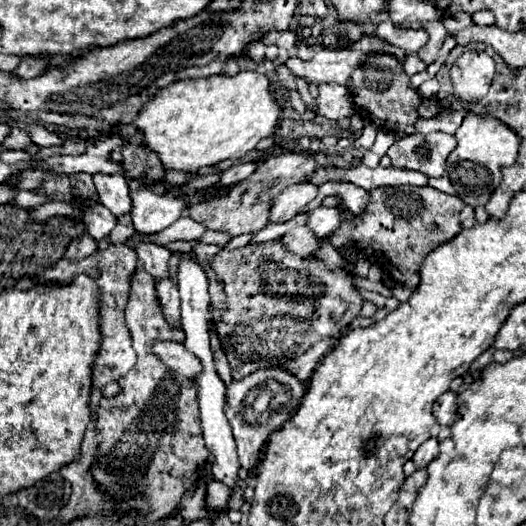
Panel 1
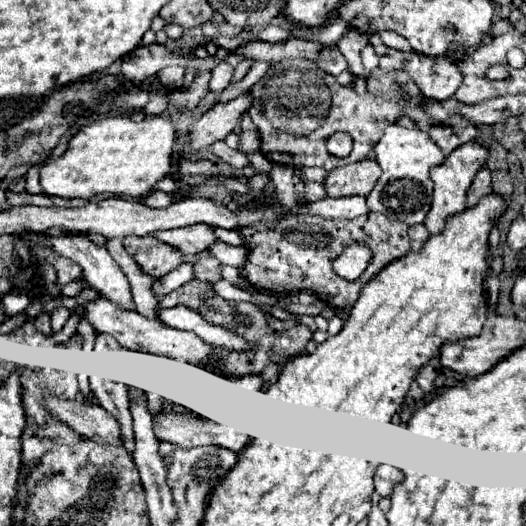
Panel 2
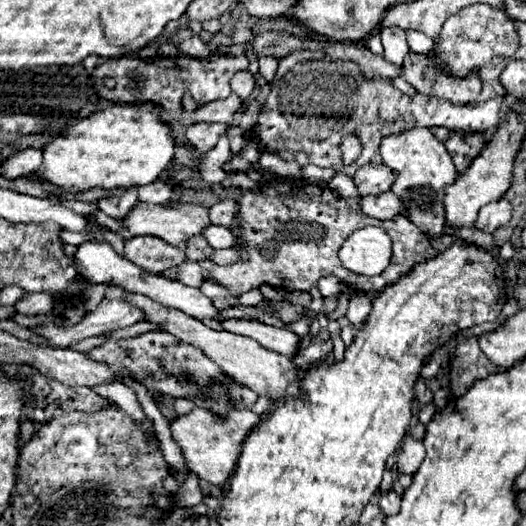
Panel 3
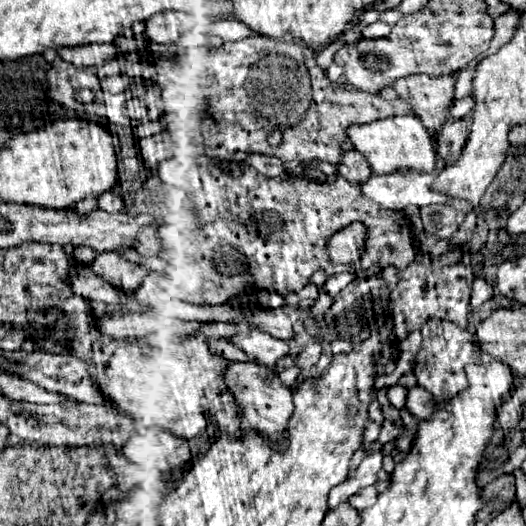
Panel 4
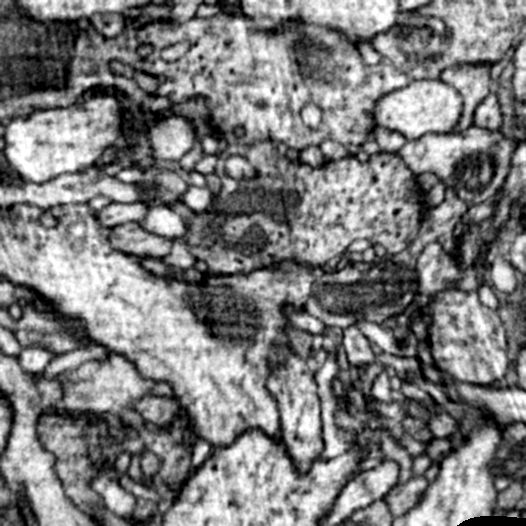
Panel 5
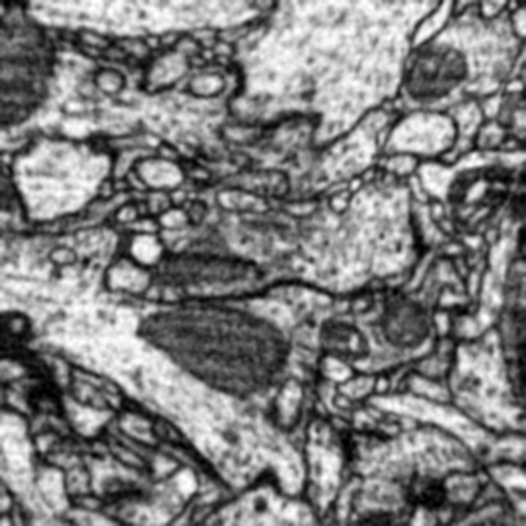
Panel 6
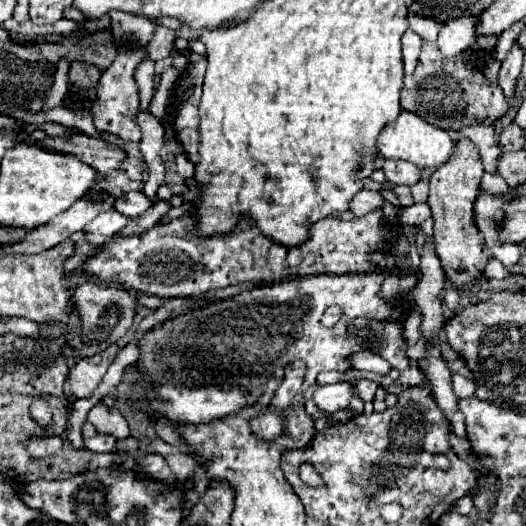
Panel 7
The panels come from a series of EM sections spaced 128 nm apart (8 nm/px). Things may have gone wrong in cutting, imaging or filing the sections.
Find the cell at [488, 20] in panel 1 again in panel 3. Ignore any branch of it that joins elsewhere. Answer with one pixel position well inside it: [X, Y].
[418, 42]

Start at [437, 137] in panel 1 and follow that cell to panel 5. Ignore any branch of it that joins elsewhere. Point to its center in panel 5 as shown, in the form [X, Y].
[391, 142]

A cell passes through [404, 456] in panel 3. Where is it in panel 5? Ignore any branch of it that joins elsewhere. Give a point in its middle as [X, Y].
[369, 487]

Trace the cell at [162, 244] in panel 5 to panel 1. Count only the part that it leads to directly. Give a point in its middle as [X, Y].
[242, 210]

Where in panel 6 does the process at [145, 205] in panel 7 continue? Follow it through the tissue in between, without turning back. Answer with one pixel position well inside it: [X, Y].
[170, 219]

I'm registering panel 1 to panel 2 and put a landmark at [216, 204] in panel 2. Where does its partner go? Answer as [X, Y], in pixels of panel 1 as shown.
[295, 167]

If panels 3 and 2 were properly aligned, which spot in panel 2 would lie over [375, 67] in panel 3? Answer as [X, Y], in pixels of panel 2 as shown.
[351, 68]

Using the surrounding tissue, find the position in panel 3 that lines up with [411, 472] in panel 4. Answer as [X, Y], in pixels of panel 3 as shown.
[434, 493]

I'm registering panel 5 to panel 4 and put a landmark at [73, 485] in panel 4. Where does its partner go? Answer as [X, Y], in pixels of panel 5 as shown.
[105, 442]

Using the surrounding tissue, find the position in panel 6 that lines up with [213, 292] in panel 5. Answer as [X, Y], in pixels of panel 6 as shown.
[203, 322]

